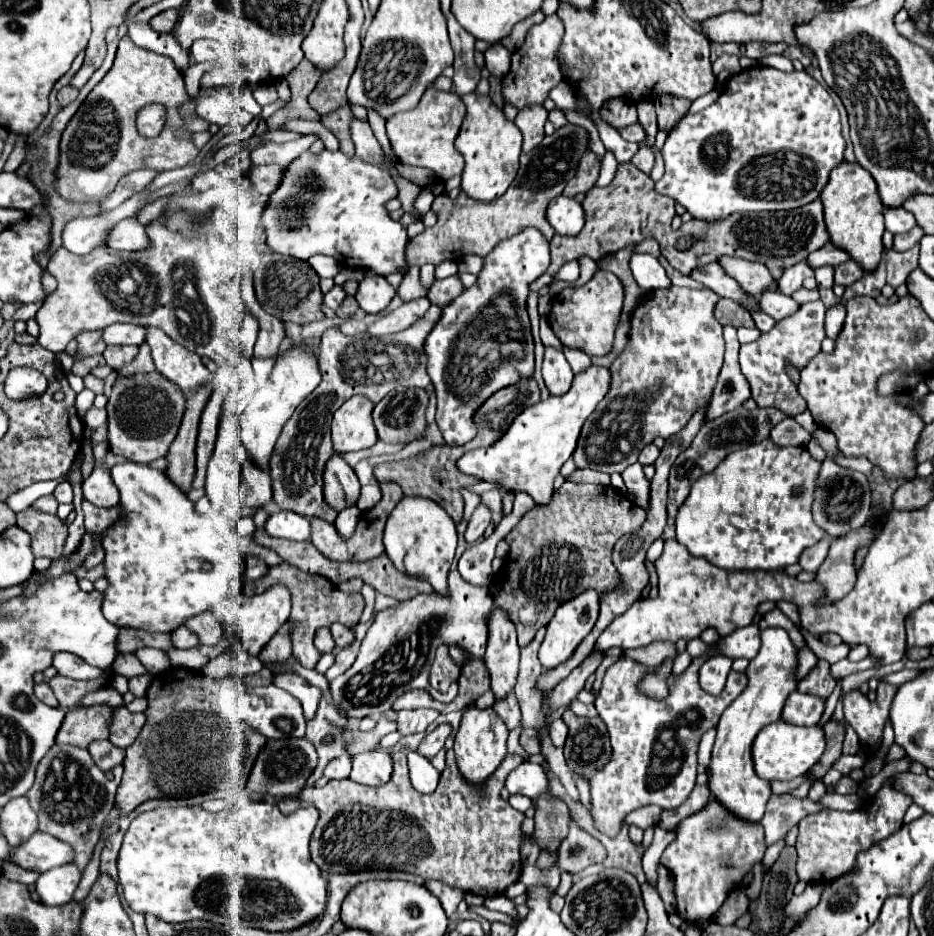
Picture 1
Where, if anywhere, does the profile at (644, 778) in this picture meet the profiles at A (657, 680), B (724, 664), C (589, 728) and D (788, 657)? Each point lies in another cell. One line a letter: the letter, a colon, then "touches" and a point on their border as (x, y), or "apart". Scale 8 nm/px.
A: touches (648, 693)
B: touches (698, 677)
C: touches (609, 744)
D: touches (734, 698)

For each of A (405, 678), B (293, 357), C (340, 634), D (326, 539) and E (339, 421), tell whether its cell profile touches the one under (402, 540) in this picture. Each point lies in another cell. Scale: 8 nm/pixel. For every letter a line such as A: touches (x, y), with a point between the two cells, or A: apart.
A: touches (448, 586)
B: apart
C: apart
D: touches (385, 523)
E: apart

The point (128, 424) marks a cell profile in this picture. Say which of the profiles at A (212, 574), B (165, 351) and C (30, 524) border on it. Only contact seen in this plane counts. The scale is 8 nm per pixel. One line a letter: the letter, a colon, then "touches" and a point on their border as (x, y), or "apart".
A: touches (137, 462)
B: touches (169, 380)
C: apart

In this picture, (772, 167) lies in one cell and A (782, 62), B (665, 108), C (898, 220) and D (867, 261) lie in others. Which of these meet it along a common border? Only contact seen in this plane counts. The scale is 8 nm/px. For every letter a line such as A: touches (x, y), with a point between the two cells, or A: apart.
A: touches (776, 68)
B: touches (677, 123)
C: apart
D: touches (828, 177)

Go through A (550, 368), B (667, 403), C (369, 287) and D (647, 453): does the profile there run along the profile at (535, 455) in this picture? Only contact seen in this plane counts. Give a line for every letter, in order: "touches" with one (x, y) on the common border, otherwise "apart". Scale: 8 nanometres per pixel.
A: touches (567, 391)
B: touches (593, 411)
C: apart
D: apart

